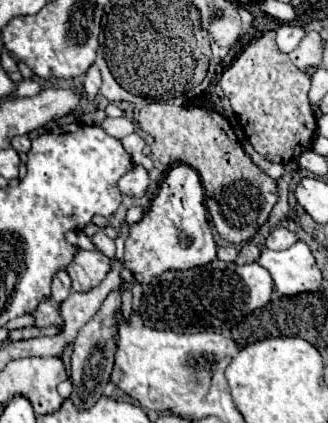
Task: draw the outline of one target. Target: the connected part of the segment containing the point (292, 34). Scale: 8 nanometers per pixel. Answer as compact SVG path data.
M283 24L279 30L277 30L277 44L283 52L291 52L299 40L303 40L307 36L307 30L303 26L293 26L293 24Z

